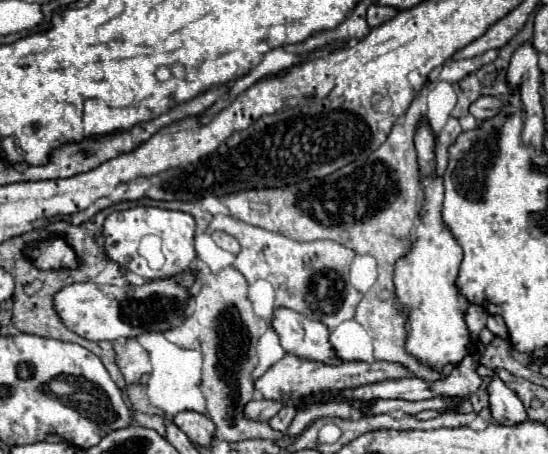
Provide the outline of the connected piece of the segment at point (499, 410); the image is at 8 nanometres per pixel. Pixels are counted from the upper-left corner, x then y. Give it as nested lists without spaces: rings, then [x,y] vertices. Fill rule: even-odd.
[[[494,373],[492,381],[488,385],[488,397],[490,397],[490,415],[494,421],[502,425],[516,425],[528,419],[526,409],[518,395],[506,387],[506,383]]]

